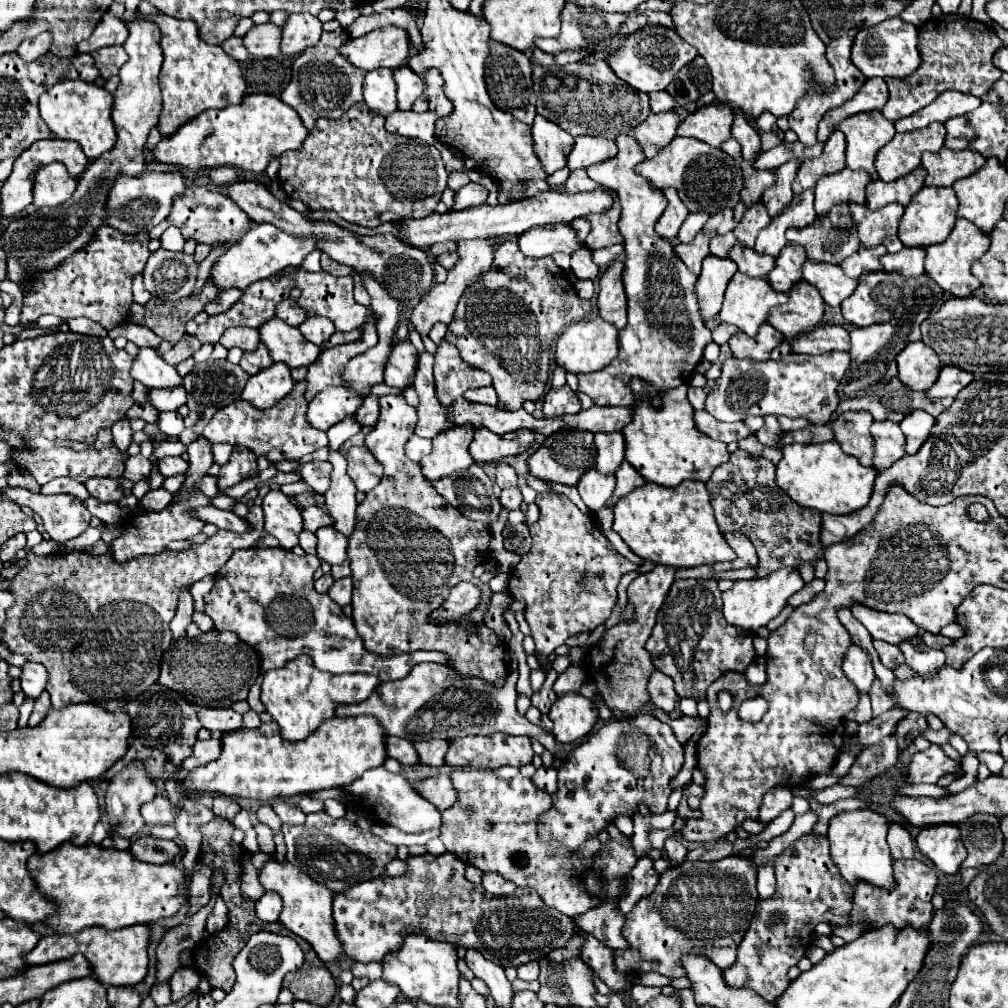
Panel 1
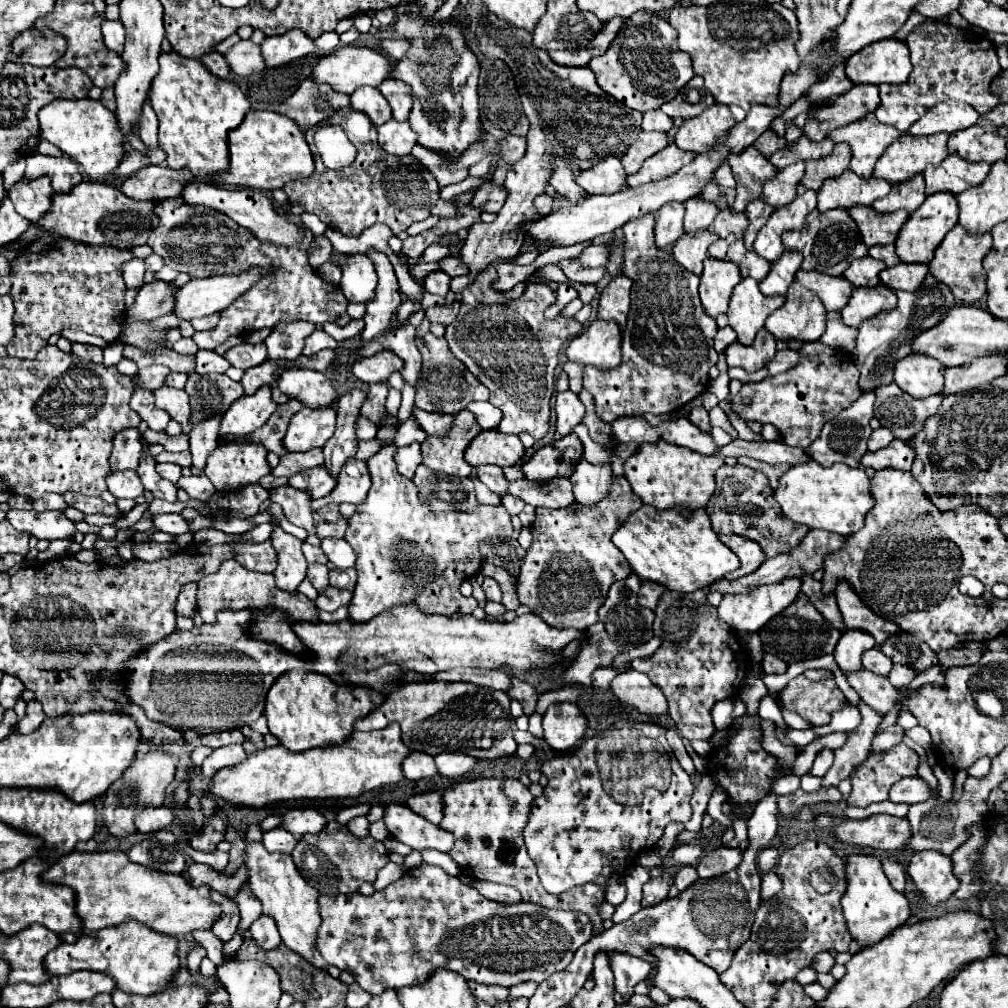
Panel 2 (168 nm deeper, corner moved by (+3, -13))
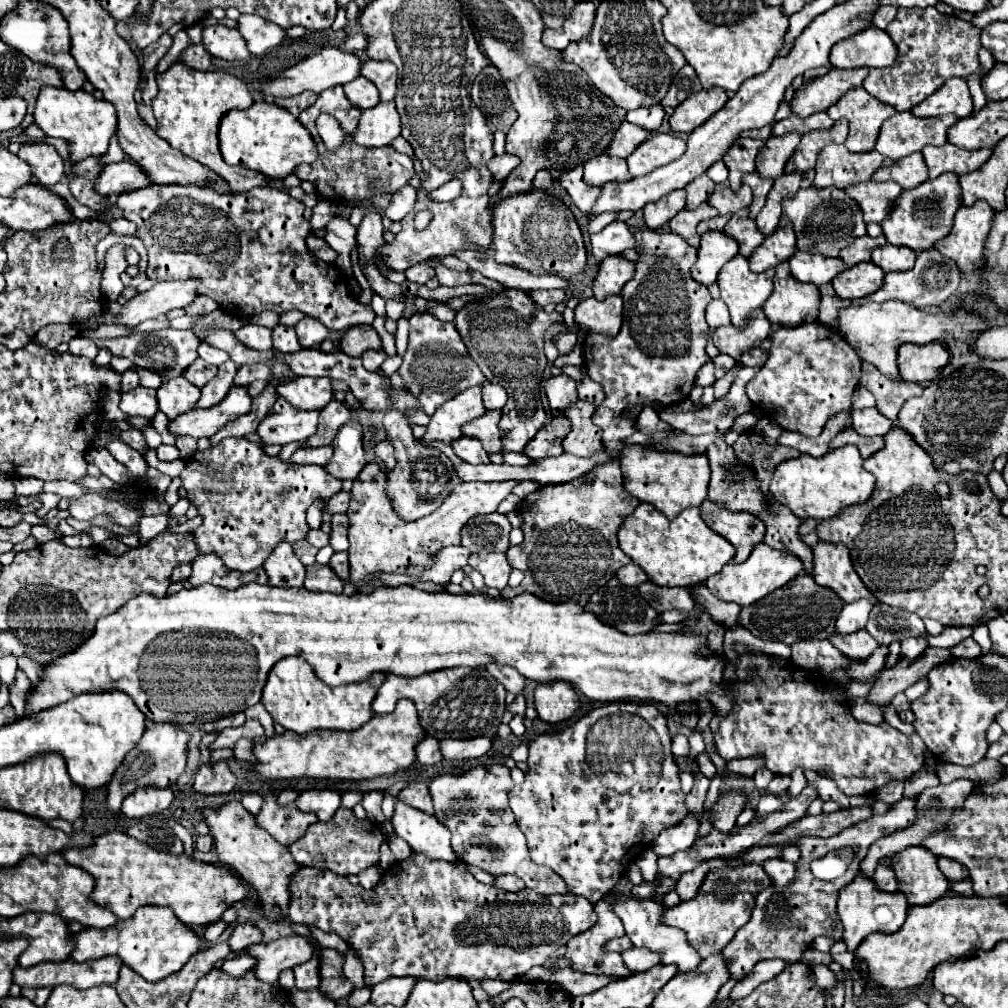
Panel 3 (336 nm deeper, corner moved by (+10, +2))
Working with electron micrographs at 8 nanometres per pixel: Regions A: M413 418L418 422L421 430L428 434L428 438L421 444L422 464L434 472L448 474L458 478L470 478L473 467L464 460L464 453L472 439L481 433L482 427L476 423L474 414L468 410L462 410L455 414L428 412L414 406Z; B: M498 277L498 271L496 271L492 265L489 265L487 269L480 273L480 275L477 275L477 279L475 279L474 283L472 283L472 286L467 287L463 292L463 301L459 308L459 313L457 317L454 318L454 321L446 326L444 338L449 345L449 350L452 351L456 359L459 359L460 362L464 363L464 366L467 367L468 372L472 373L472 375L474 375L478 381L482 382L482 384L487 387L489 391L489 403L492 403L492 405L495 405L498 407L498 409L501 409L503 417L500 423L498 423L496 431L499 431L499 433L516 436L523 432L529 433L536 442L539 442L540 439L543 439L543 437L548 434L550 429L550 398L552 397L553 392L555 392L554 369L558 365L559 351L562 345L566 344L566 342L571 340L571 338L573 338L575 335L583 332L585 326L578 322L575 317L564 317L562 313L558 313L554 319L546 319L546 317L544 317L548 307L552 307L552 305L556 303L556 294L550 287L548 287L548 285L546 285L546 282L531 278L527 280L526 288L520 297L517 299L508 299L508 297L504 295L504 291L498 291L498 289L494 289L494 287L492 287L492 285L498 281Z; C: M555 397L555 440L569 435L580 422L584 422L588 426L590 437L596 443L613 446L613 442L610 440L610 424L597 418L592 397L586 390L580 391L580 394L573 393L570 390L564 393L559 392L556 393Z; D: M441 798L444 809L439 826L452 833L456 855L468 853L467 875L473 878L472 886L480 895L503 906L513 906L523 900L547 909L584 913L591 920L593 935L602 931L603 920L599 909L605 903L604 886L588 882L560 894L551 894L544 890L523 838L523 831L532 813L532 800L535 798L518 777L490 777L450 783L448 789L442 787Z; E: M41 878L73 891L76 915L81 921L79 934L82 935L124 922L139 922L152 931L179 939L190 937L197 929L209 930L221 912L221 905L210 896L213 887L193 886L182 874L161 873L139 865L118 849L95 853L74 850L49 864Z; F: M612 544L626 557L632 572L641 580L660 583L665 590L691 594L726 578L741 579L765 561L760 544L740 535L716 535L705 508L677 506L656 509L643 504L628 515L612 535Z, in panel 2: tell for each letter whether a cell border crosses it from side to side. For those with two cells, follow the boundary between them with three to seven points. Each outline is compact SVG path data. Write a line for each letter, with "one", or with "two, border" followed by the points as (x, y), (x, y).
A: two, border (455, 414), (449, 431), (443, 435), (429, 436)
B: one
C: two, border (578, 394), (577, 396), (584, 406), (583, 421)
D: two, border (473, 880), (478, 879), (511, 885), (520, 894), (521, 899)
E: one
F: two, border (719, 536), (739, 561), (739, 567), (729, 571), (725, 577)

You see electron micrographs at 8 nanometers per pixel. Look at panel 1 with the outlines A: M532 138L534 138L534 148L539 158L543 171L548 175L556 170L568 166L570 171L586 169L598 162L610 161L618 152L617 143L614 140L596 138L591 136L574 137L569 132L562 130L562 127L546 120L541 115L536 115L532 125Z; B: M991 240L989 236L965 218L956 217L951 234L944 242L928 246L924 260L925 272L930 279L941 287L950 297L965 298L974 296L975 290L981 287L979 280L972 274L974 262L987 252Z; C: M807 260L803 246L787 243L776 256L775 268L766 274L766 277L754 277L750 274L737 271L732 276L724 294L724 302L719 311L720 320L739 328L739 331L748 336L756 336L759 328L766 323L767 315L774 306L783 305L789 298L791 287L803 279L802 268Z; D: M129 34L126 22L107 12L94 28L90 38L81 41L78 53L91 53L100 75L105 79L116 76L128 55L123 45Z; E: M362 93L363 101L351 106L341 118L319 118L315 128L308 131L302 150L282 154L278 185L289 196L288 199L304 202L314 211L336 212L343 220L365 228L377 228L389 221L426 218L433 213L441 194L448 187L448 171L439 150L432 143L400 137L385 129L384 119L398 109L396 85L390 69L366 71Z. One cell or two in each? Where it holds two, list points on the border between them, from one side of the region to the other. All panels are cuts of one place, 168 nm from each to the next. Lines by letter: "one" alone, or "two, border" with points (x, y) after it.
A: two, border (575, 137), (574, 143), (566, 157), (568, 165)
B: one
C: two, border (764, 278), (776, 291), (787, 293)
D: two, border (121, 45), (105, 46), (89, 52)
E: two, border (363, 100), (372, 111), (379, 113), (384, 118)

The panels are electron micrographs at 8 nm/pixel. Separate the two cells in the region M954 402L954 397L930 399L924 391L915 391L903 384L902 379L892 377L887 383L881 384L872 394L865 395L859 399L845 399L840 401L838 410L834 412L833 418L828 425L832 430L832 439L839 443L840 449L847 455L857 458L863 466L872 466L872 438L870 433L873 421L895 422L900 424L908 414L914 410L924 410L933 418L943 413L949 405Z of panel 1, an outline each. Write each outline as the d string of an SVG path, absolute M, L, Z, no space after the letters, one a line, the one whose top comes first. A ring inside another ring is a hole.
M897 375L887 383L881 384L872 394L859 399L840 401L833 417L846 411L865 410L873 415L873 421L890 420L900 424L914 410L927 411L933 418L937 418L937 415L943 413L952 402L954 397L930 399L924 391L911 390Z
M846 411L830 419L832 439L839 443L847 455L857 458L863 466L872 466L872 438L870 433L873 415L869 411Z

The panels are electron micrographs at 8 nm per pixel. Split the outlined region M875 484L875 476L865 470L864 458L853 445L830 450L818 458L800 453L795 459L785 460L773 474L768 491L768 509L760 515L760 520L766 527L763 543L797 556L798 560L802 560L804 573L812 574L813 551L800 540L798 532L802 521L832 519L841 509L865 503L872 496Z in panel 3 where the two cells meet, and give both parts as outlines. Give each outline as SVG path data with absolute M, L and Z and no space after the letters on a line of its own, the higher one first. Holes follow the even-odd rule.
M847 445L836 450L830 450L824 456L814 458L809 454L800 453L795 459L785 460L777 466L773 478L770 482L769 495L781 504L789 508L797 519L807 520L814 519L824 521L832 519L841 509L849 506L865 503L875 488L876 479L871 472L864 468L864 458L856 446Z
M768 495L768 509L761 512L760 520L765 523L763 543L769 547L790 553L802 560L804 573L813 573L813 551L800 540L799 526L802 520L790 512L789 508L778 504Z

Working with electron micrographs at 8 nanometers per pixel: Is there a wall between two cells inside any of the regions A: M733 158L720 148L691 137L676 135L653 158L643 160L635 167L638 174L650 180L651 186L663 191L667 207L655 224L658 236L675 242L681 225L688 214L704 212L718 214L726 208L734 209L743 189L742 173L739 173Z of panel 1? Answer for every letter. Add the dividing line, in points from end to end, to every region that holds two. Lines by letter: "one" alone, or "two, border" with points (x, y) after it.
A: two, border (662, 190), (666, 186), (673, 186), (678, 197), (690, 212)

